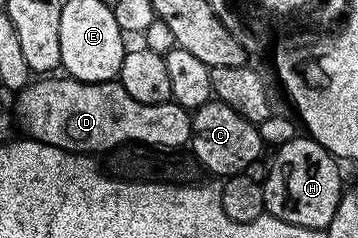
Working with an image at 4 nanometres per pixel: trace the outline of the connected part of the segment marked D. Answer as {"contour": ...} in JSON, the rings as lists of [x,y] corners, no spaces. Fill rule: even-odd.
{"contour":[[[44,76],[25,86],[17,98],[20,99],[16,102],[16,114],[27,137],[77,154],[92,156],[97,153],[95,150],[115,151],[125,144],[178,150],[187,147],[192,140],[189,111],[173,101],[138,104],[118,80],[79,82],[67,76]]]}

